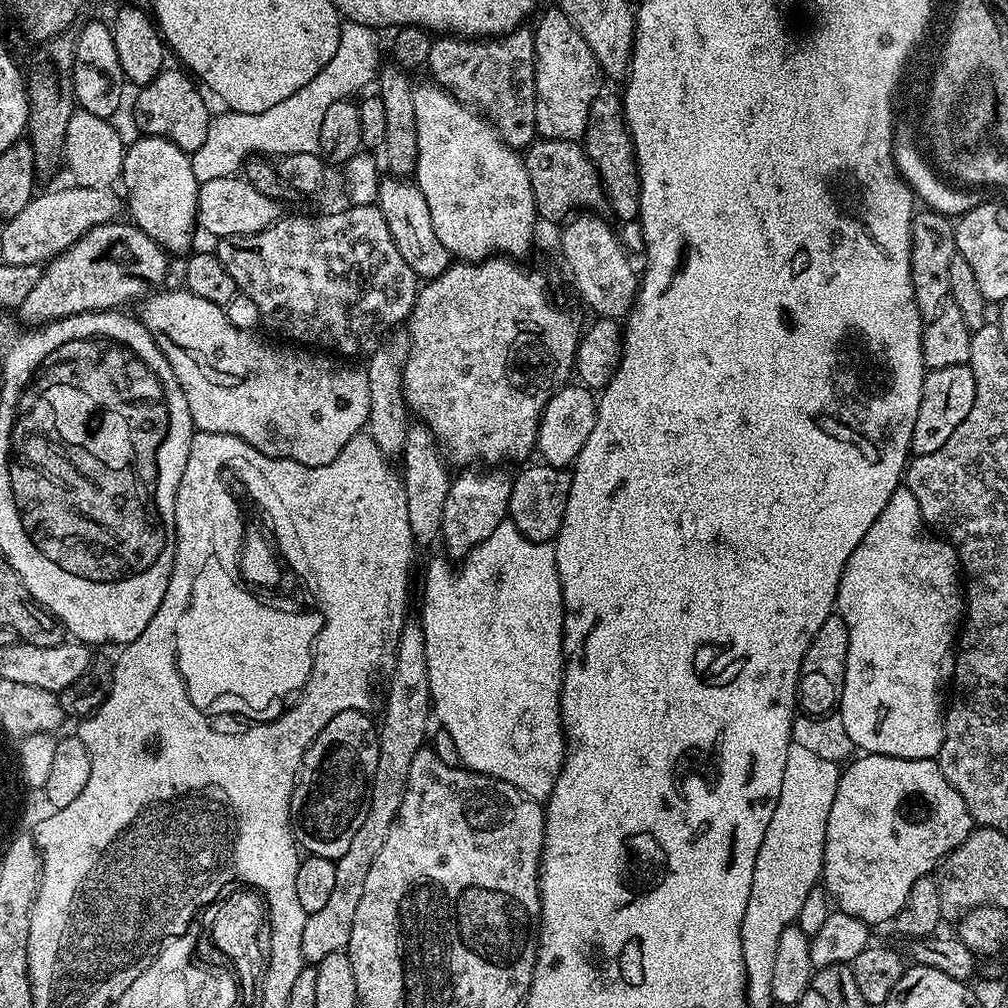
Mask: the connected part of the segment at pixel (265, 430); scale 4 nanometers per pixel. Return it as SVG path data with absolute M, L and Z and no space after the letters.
M157 290L151 296L144 297L139 305L141 308L140 312L138 311L138 318L146 326L146 330L150 330L150 334L156 345L162 350L166 362L170 362L170 366L174 370L174 378L178 378L178 386L182 386L182 394L186 394L186 406L190 406L190 418L199 431L237 436L242 442L254 446L254 450L271 456L274 460L293 460L311 468L326 466L330 462L334 462L334 458L338 458L338 454L342 454L342 446L346 446L346 442L350 442L350 438L361 435L362 429L368 423L368 415L370 414L370 386L368 385L367 371L360 369L359 372L358 369L348 365L351 363L340 358L333 358L328 354L321 354L316 350L305 351L308 352L305 356L299 356L298 353L287 352L284 348L267 348L259 340L259 335L246 330L238 330L238 326L234 326L234 322L230 322L230 318L226 318L221 305L206 302L206 298L198 298L198 294L187 290L168 291Z

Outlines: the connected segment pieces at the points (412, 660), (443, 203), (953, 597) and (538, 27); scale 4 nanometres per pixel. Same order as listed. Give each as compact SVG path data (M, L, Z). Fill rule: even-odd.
M405 623L394 645L395 656L392 677L388 680L388 705L384 708L384 721L379 721L378 724L378 770L374 770L374 790L366 822L362 822L358 834L354 834L346 854L342 854L336 861L334 891L330 893L326 906L311 913L306 922L306 930L302 930L302 954L312 966L319 964L322 958L326 958L326 954L347 949L350 930L354 926L354 910L362 898L362 890L366 890L366 874L370 874L370 866L374 858L378 858L378 850L382 850L382 842L386 842L386 834L390 834L390 826L400 812L406 782L410 778L410 762L414 762L414 754L418 754L418 750L426 744L424 731L428 728L428 716L430 720L430 682L424 630L419 623Z
M435 82L427 83L417 83L412 90L414 94L414 118L418 122L418 162L414 173L414 183L422 190L422 194L426 198L426 206L430 206L430 222L434 222L434 234L438 234L438 242L442 242L442 246L446 246L448 253L460 262L486 260L497 254L509 258L524 258L520 256L526 255L532 248L532 239L536 236L538 217L534 202L534 190L530 190L530 174L526 174L523 155L517 149L511 148L475 108L464 104L447 88Z
M901 486L894 490L894 494L890 494L890 502L886 502L886 510L882 510L882 514L878 514L878 518L874 518L874 526L870 526L870 530L866 530L866 538L862 538L862 542L858 542L858 546L854 546L854 554L850 554L850 558L846 562L844 567L844 573L840 579L840 589L836 595L836 608L838 609L838 615L844 619L846 626L848 627L848 633L850 634L850 646L848 647L848 657L846 658L846 678L844 679L844 689L840 695L840 702L838 705L838 715L842 718L842 726L846 726L846 734L850 734L850 742L853 749L859 750L864 754L871 754L873 756L893 756L894 758L910 758L911 760L930 760L939 757L940 747L942 746L942 738L944 737L944 714L946 711L946 689L949 687L952 671L956 665L956 652L954 649L958 644L958 629L962 624L962 613L966 608L966 600L962 595L962 569L960 566L960 560L956 556L955 550L952 549L952 545L943 538L937 538L935 535L926 533L926 525L922 514L918 510L918 498L914 498L914 494L910 494L910 490L907 486Z
M552 6L550 10L534 24L534 50L536 51L536 130L545 140L575 140L579 141L584 135L587 115L590 113L591 103L602 92L600 80L602 73L600 63L594 58L586 38L582 38L580 31L562 14L559 8Z

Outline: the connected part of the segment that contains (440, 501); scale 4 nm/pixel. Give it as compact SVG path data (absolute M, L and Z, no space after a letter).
M416 422L406 434L406 446L402 453L402 479L406 494L406 518L410 518L410 530L417 545L424 546L440 536L442 506L446 506L446 494L450 494L453 477L448 476L449 461L436 442L435 434L425 424Z

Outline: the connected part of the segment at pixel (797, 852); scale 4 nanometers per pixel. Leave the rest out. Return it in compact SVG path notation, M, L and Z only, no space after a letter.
M791 743L786 754L786 774L782 778L782 794L778 806L774 806L774 818L766 826L758 858L754 862L754 882L750 886L750 902L746 902L746 918L742 918L742 956L746 978L752 976L752 984L760 988L768 980L768 968L774 968L772 948L778 950L778 940L782 932L793 927L799 918L799 911L806 896L819 885L824 870L824 843L826 842L826 822L830 818L830 806L838 790L841 769L826 758L818 758L811 750Z

